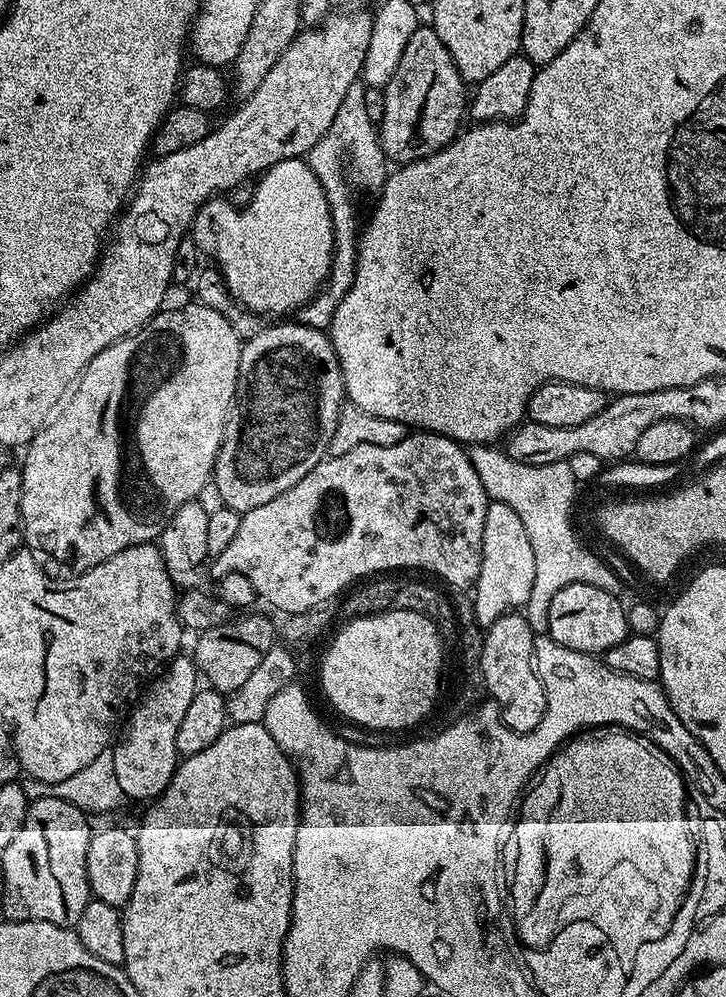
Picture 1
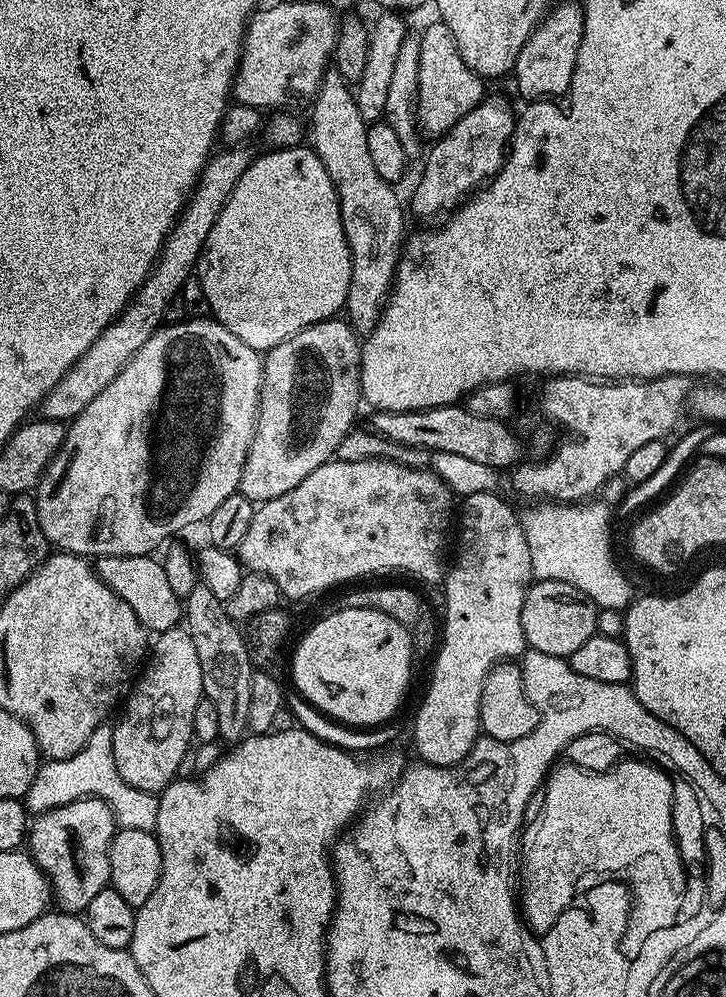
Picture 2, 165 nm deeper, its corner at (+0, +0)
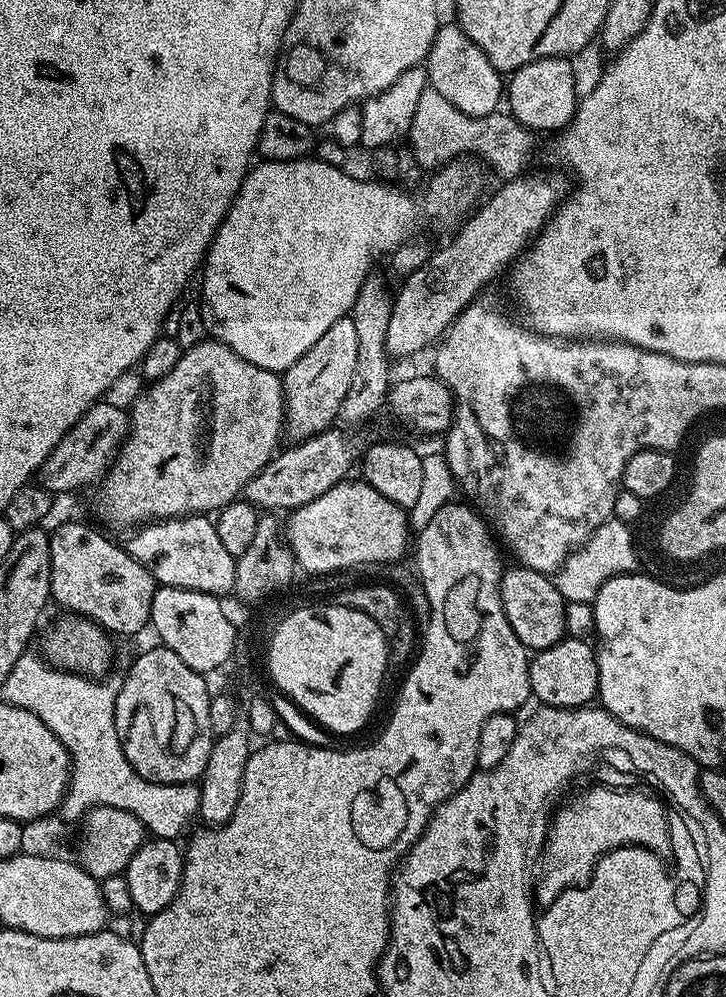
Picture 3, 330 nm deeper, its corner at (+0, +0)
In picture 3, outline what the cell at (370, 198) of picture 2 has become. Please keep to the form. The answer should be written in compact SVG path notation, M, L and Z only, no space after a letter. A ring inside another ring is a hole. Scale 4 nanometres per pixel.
M377 274L369 275L364 281L362 290L358 290L358 298L350 313L354 322L354 330L358 334L358 362L354 362L354 374L350 381L350 390L346 390L346 398L342 398L342 406L338 417L339 423L360 424L368 420L379 408L385 407L388 399L388 363L390 357L386 350L386 330L390 327L393 293L388 292L384 280Z

